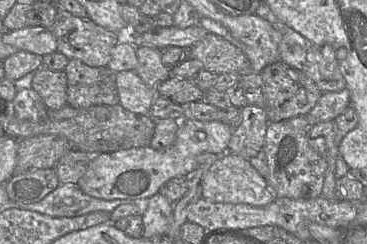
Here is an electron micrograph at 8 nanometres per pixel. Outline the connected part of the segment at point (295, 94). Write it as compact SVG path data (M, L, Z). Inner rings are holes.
M282 61L266 66L261 76L269 122L308 115L323 94L306 74Z

